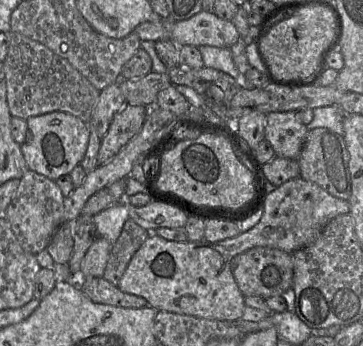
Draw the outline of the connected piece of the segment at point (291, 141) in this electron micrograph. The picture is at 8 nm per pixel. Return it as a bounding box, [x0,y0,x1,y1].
[265,111,307,159]

